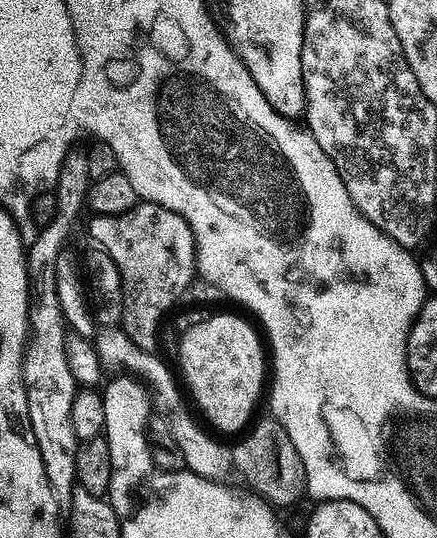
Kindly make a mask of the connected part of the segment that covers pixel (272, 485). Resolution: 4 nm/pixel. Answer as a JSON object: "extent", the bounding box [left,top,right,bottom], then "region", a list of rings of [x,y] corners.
{"extent":[232,417,306,509],"region":[[[273,417],[265,418],[259,418],[241,436],[243,439],[238,444],[233,444],[232,467],[235,472],[239,471],[246,478],[246,483],[250,486],[247,488],[253,494],[265,499],[275,508],[283,509],[282,507],[290,507],[293,503],[300,502],[306,495],[304,461],[300,461],[300,453],[296,453],[292,437],[284,433],[284,425],[277,423]]]}

